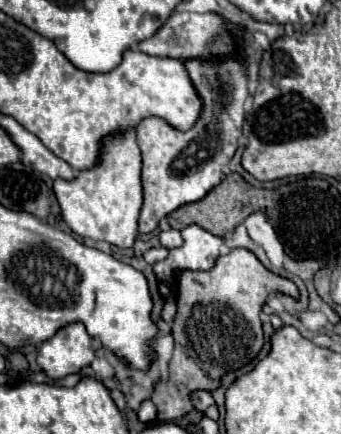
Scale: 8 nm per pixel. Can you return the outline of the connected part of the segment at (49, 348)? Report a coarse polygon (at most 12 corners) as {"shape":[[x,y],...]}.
{"shape":[[70,323],[38,349],[50,379],[78,373],[94,359],[92,337]]}

